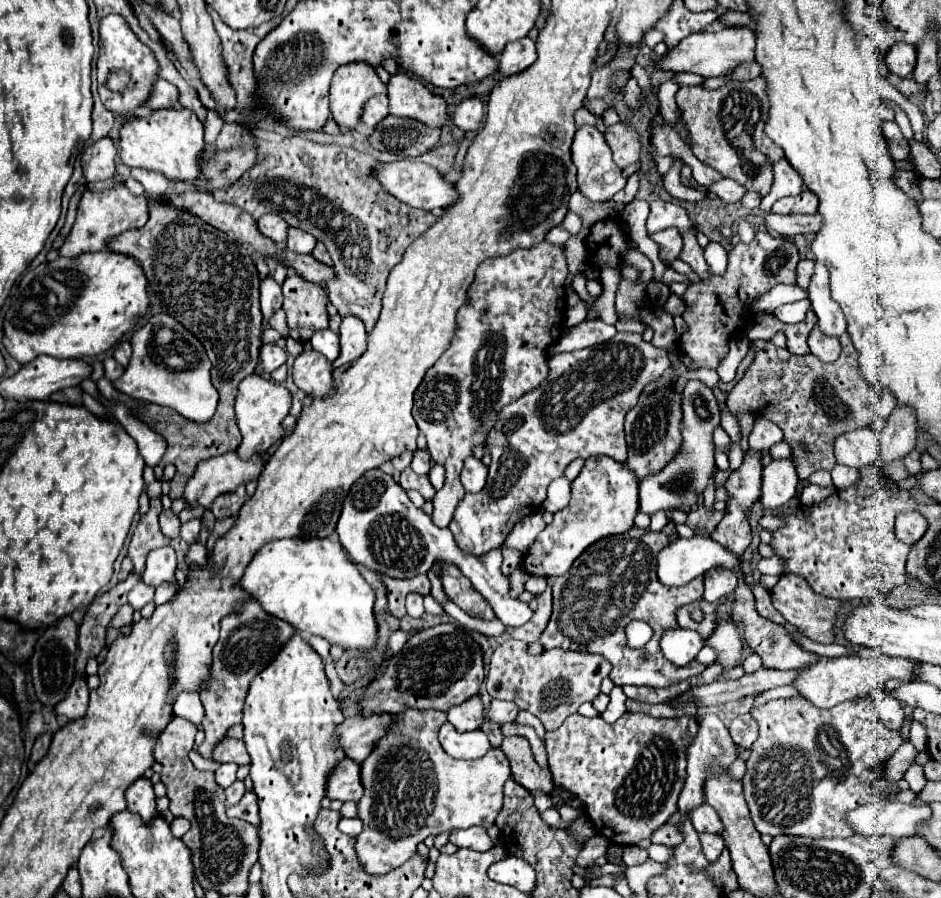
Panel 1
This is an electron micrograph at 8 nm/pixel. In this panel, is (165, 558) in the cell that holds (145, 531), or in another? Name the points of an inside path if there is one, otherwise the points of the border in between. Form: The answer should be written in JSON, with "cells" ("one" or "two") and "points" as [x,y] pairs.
{"cells":"two","points":[[141,575],[144,571],[148,554],[152,550],[155,550],[156,548],[161,548],[162,546],[170,545]]}

